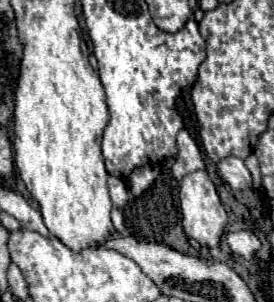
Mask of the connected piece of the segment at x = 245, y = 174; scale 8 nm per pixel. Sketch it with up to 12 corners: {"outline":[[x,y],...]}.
{"outline":[[242,158],[218,162],[218,174],[232,190],[252,184]]}

